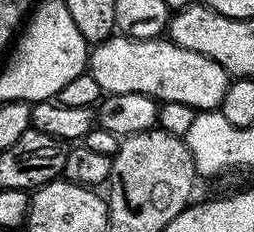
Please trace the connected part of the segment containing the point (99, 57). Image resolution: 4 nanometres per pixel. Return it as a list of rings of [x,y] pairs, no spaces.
[[[166,36],[152,40],[105,38],[89,51],[88,73],[96,76],[103,95],[140,92],[159,103],[188,104],[196,112],[219,109],[232,81],[231,75],[220,68],[216,60],[188,52],[188,48],[180,48]]]

